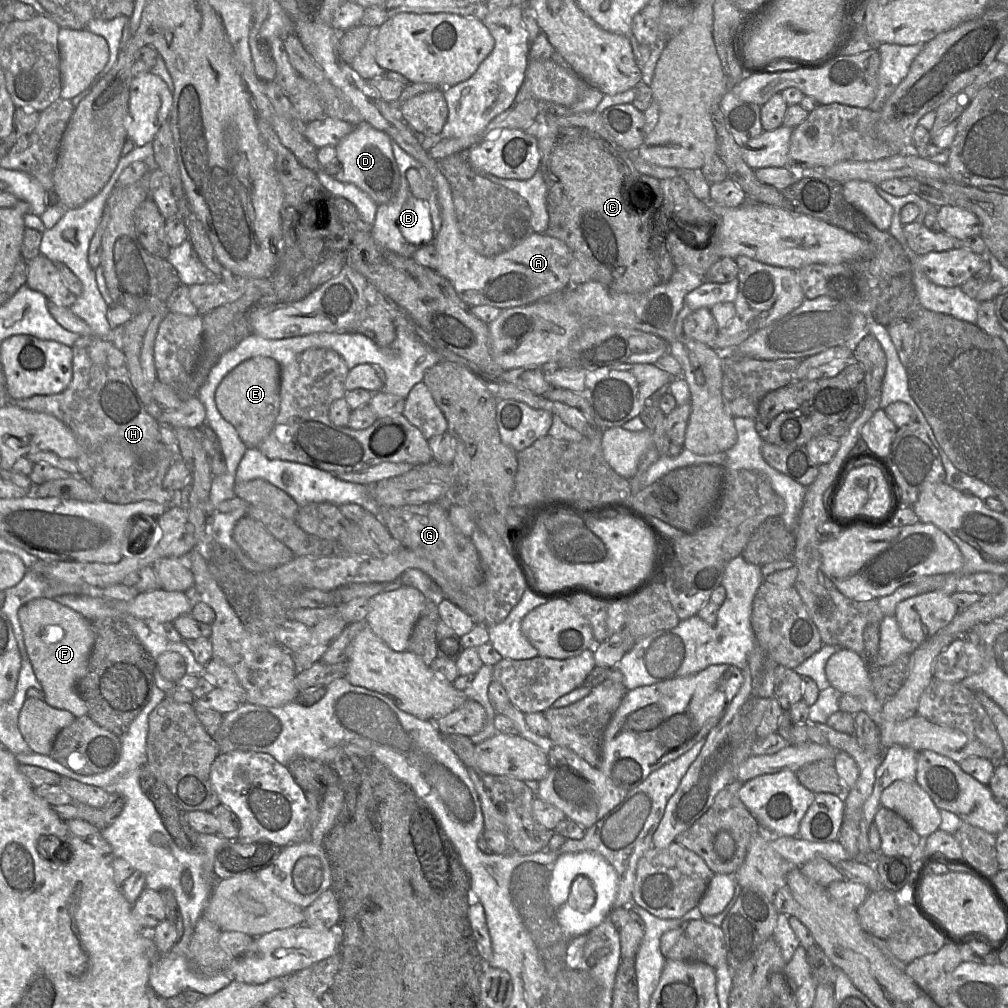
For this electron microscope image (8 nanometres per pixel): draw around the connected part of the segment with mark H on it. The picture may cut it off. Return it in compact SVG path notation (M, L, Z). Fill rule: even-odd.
M80 336L72 350L73 377L64 391L25 399L10 398L8 403L22 409L53 415L71 429L85 448L75 459L79 476L96 489L105 501L129 504L151 500L166 507L171 506L178 492L165 489L163 480L175 461L174 455L160 434L158 420L148 413L131 383L124 353L114 343L92 336Z

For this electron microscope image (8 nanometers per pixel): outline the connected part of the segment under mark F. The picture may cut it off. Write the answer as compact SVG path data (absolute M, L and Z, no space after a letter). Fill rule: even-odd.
M46 597L33 599L33 600L29 601L28 603L24 604L23 606L21 606L18 611L18 616L19 616L22 628L23 628L24 642L25 642L25 647L27 649L29 660L32 664L34 674L42 686L42 691L44 693L44 701L48 705L50 705L54 708L67 710L67 711L71 712L76 718L88 715L87 705L82 700L82 698L79 696L79 694L76 690L76 684L77 684L78 680L83 677L83 675L86 671L88 659L89 659L91 650L94 645L95 631L94 631L94 627L92 625L92 622L90 620L88 620L87 618L85 618L84 616L82 616L81 614L79 614L78 612L74 611L73 609L71 609L61 603L56 602L54 599L49 599Z

